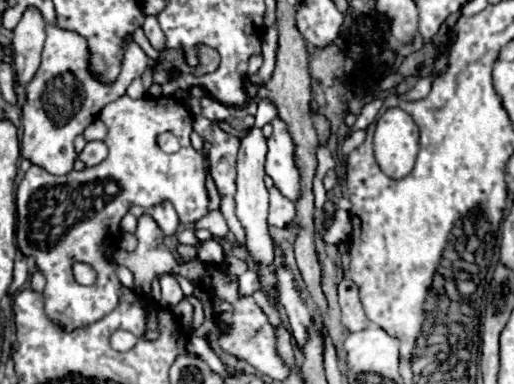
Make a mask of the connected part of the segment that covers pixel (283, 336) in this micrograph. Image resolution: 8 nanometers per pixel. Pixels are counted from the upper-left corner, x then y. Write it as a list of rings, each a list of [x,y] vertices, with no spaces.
[[[283,326],[277,328],[277,350],[279,350],[279,354],[281,354],[291,366],[295,366],[295,360],[293,360],[293,338],[291,338],[291,334],[289,334]]]

